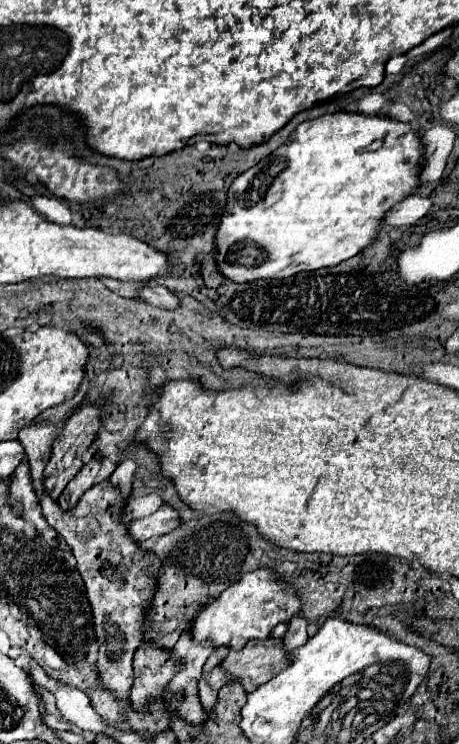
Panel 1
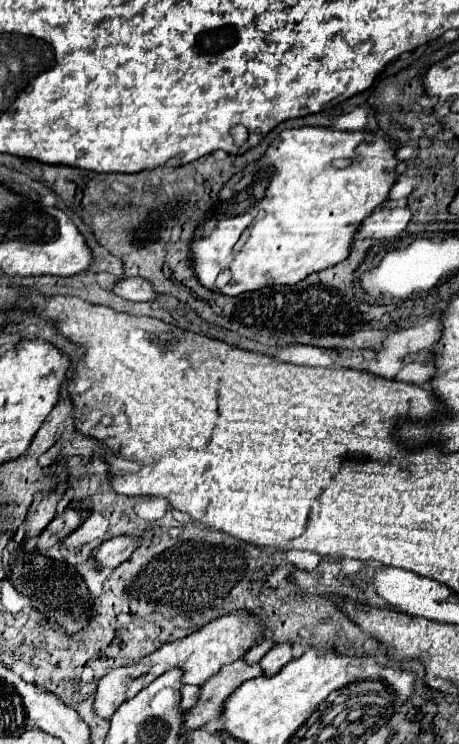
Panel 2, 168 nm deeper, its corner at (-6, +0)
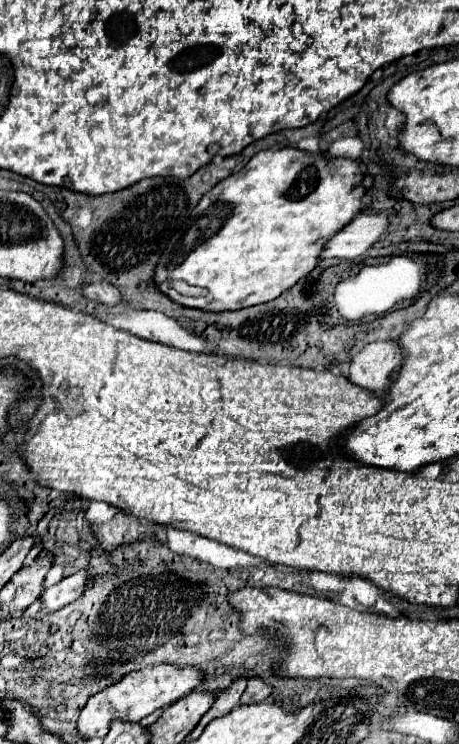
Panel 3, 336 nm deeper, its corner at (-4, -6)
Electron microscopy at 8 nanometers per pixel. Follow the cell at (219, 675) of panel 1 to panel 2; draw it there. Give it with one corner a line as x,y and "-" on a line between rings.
184,685
181,690
181,708
184,711
191,709
198,701
200,687

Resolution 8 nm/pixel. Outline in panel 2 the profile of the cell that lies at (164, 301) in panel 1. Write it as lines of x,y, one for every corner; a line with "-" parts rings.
142,277
118,279
112,293
122,299
130,299
130,301
150,301
156,297
154,289
150,289
150,285
146,281
142,281

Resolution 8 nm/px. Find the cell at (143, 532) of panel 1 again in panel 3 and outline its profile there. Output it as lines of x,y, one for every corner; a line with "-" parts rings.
82,569
82,571
74,573
74,575
64,577
60,583
48,587
42,593
42,601
48,605
48,611
56,611
56,609
76,601
84,593
88,579
90,579
90,573

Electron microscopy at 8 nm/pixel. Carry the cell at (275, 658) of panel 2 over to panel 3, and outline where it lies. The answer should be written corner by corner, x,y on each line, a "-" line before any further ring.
248,679
248,687
240,699
240,703
258,703
272,695
272,687
264,679

